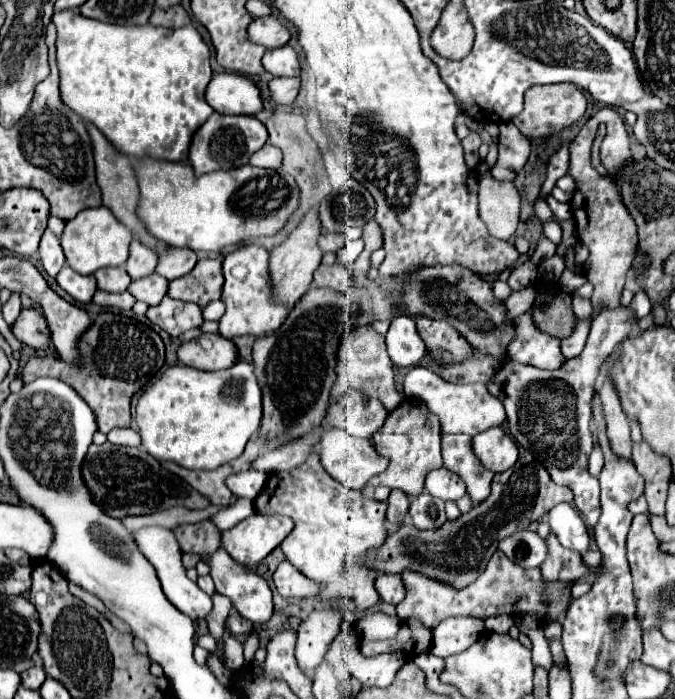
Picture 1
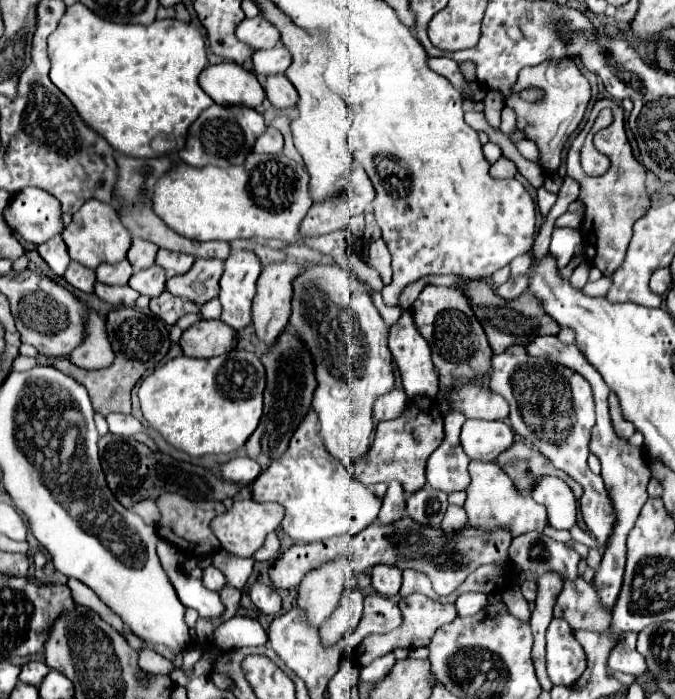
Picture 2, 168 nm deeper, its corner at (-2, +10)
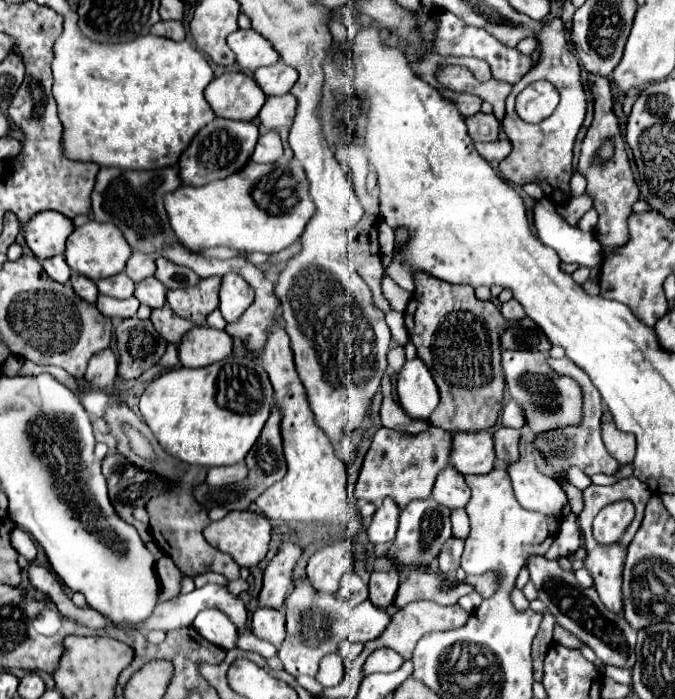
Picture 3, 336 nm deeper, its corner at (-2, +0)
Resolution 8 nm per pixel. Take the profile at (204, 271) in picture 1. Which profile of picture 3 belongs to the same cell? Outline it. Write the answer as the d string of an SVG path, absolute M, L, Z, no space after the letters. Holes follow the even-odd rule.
M219 276L201 278L195 286L169 290L167 304L183 318L193 320L195 324L203 324L207 314L211 314L219 306Z

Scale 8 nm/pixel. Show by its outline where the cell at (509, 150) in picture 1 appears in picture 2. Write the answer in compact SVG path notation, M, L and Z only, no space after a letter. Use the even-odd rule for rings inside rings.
M511 108L503 110L503 118L501 118L501 130L509 136L515 130L515 112Z

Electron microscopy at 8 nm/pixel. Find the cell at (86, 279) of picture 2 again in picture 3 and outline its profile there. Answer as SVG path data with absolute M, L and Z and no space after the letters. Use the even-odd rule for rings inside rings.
M77 272L71 274L71 280L69 282L71 282L71 286L73 286L73 290L75 290L77 296L81 296L89 304L95 304L97 296L99 296L99 290L97 290L95 282L91 282L89 278L85 278L85 276L77 274Z

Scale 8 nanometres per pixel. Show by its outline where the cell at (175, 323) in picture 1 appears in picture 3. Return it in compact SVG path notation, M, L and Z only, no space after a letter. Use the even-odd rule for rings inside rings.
M167 304L163 308L159 308L159 310L153 310L151 316L153 316L151 322L153 322L155 330L159 330L159 334L167 342L179 342L181 336L195 326L191 320L177 316Z

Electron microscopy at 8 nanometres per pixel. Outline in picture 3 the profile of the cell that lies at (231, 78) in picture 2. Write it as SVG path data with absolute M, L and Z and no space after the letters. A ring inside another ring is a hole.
M225 72L213 78L205 88L205 98L219 118L253 120L263 108L267 96L251 74Z

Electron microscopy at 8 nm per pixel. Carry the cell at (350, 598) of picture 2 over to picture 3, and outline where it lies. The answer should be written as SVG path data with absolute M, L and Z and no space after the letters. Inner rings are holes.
M351 570L347 572L347 576L343 576L341 580L341 590L339 590L339 598L341 600L353 600L353 604L361 604L363 600L367 600L367 584L361 582L361 578Z

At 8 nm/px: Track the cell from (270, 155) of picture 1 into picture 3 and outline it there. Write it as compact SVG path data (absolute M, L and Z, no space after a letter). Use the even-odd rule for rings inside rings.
M267 132L265 136L259 138L255 152L253 152L253 162L259 164L271 164L275 160L279 160L283 156L283 146L281 146L281 138L277 132Z

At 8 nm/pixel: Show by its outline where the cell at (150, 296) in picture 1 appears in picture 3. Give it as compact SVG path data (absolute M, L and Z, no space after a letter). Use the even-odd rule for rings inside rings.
M153 276L137 282L137 286L135 286L135 298L141 304L147 304L149 308L163 308L165 294L167 294L167 288Z

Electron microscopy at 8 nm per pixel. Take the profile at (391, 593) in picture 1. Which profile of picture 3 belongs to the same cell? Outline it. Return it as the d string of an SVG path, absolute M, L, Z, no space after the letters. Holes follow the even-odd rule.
M375 570L369 580L369 600L379 608L387 608L393 604L397 588L399 588L397 570L389 570L389 572Z

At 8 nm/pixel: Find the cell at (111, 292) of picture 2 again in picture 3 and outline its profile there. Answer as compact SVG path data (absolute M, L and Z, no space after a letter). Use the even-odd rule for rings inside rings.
M99 296L95 306L99 308L99 312L103 312L103 316L131 318L131 316L135 316L135 312L139 308L139 300L137 298L119 300L119 298L111 298L111 296Z

